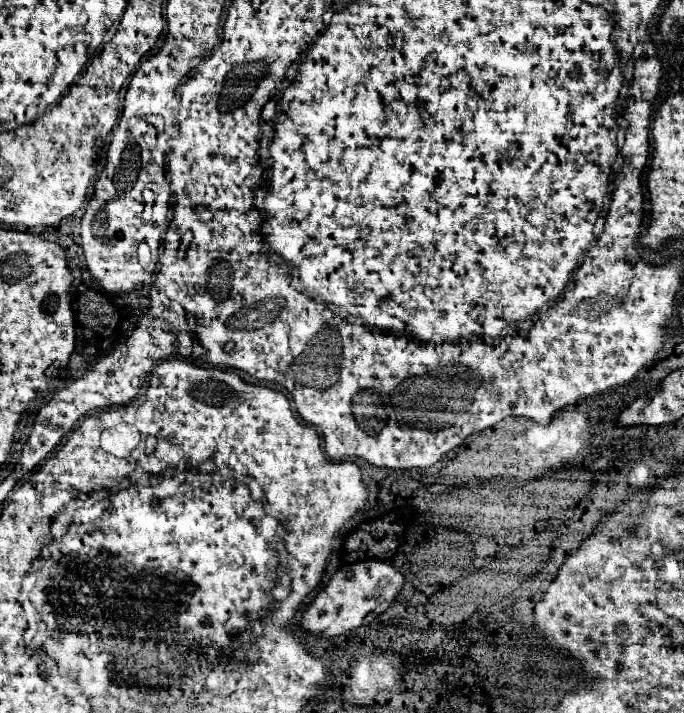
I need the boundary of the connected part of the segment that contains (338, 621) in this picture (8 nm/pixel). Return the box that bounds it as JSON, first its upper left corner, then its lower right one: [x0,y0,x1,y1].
[299,560,405,638]

